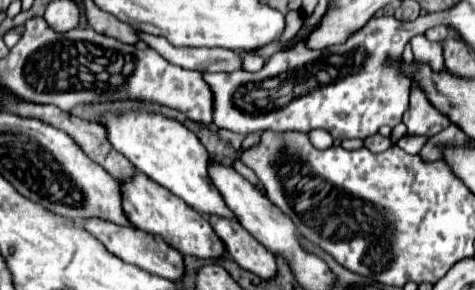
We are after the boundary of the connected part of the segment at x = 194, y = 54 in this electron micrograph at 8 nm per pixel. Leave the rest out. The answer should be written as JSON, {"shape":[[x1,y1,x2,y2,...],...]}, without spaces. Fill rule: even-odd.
{"shape":[[140,34,140,38,170,64,176,64,184,70,198,72,232,72,242,68,242,56,232,50,210,50,210,48,176,48,166,38]]}

